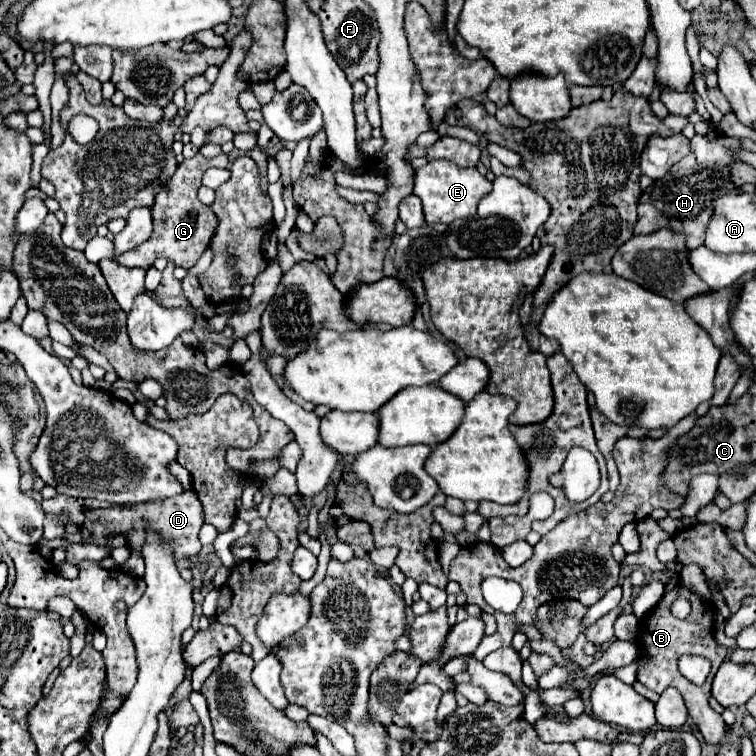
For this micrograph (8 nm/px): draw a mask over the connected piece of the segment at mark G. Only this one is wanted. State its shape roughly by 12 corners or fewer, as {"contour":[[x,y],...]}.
{"contour":[[227,154],[187,158],[157,194],[153,234],[123,266],[195,266],[217,228],[197,190]]}

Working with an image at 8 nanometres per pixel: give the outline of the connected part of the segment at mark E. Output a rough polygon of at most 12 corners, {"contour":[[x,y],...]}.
{"contour":[[447,160],[415,172],[427,224],[473,216],[491,182]]}

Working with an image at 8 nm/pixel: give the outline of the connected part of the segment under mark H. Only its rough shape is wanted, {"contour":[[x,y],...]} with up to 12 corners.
{"contour":[[695,134],[691,152],[639,198],[633,234],[671,228],[697,248],[713,202],[735,190],[729,148]]}

